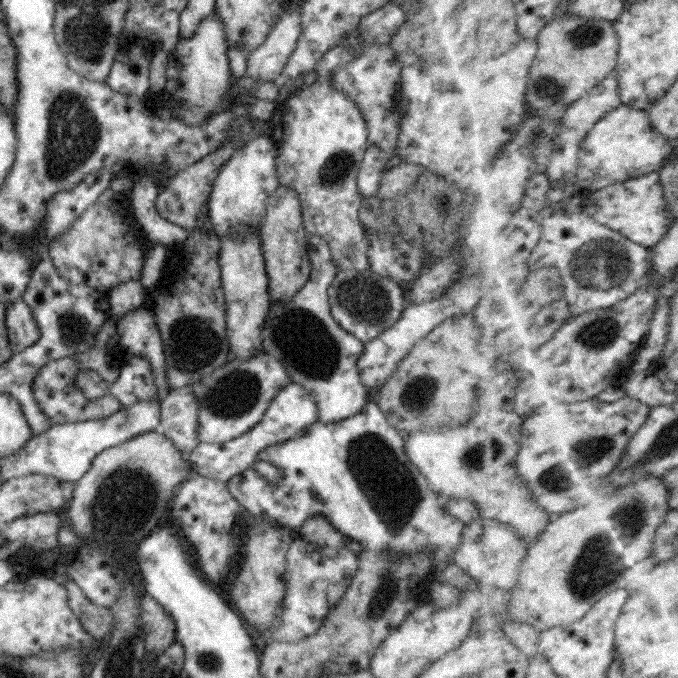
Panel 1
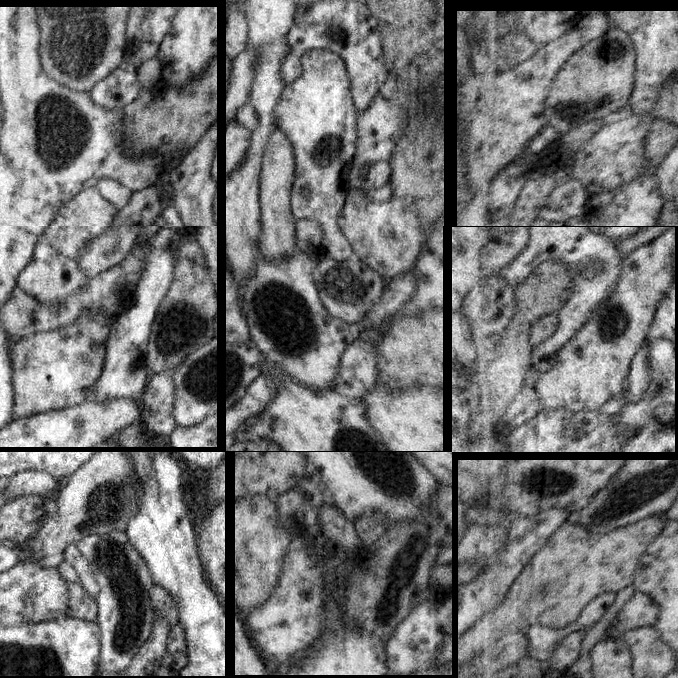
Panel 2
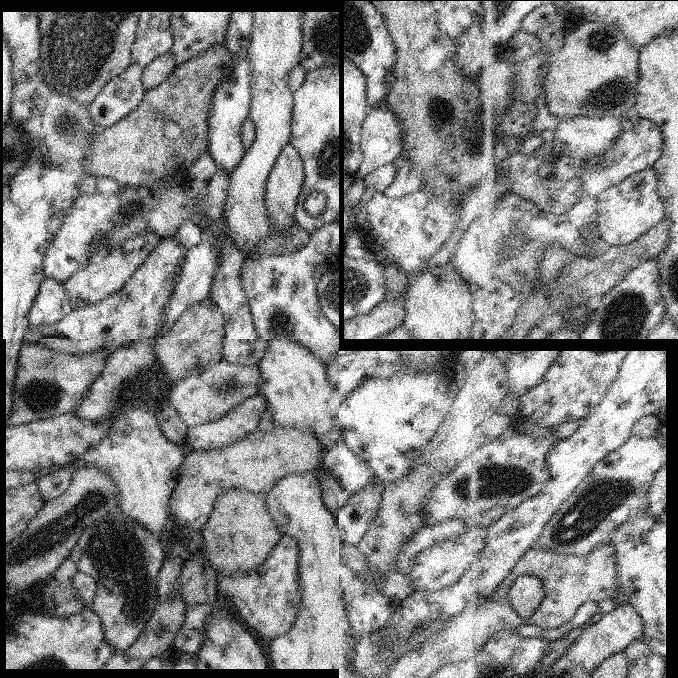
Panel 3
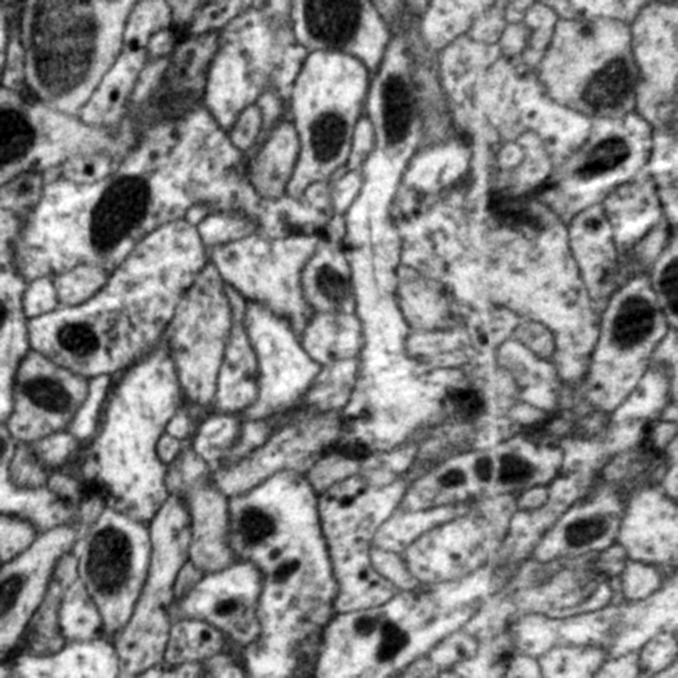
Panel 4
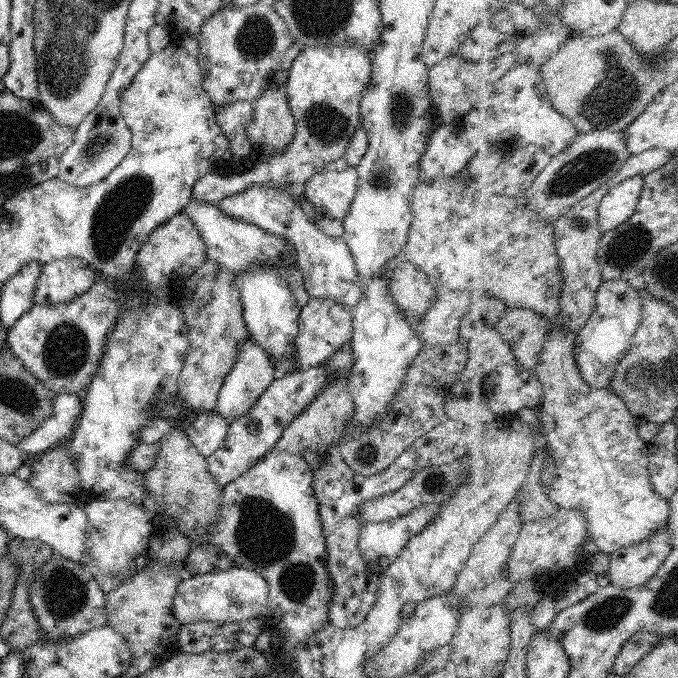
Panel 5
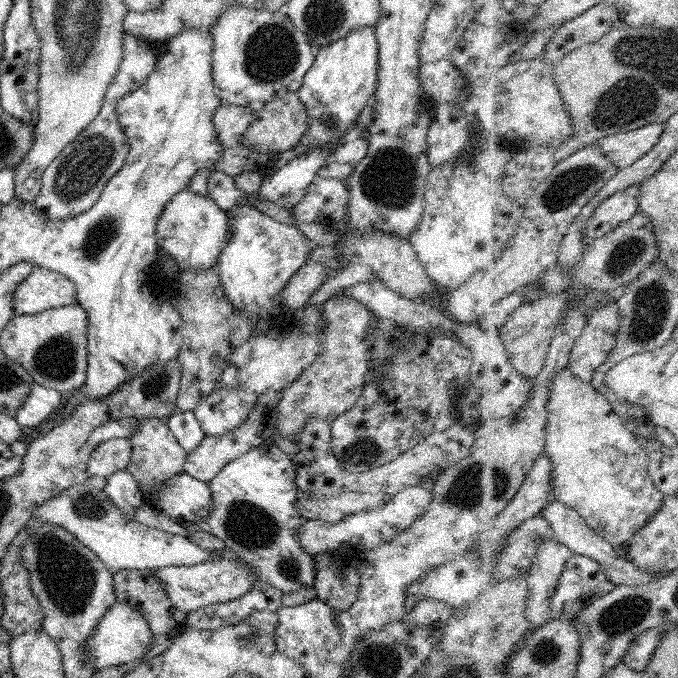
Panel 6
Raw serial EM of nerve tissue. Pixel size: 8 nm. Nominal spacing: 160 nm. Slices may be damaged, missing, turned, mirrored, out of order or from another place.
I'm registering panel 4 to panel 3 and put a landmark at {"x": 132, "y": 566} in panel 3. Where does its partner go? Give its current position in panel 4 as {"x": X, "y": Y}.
{"x": 124, "y": 587}

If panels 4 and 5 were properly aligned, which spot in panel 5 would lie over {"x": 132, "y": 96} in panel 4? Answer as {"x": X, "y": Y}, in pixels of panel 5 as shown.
{"x": 136, "y": 98}

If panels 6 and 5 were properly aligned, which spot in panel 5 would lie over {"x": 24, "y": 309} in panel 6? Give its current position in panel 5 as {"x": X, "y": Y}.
{"x": 31, "y": 303}

